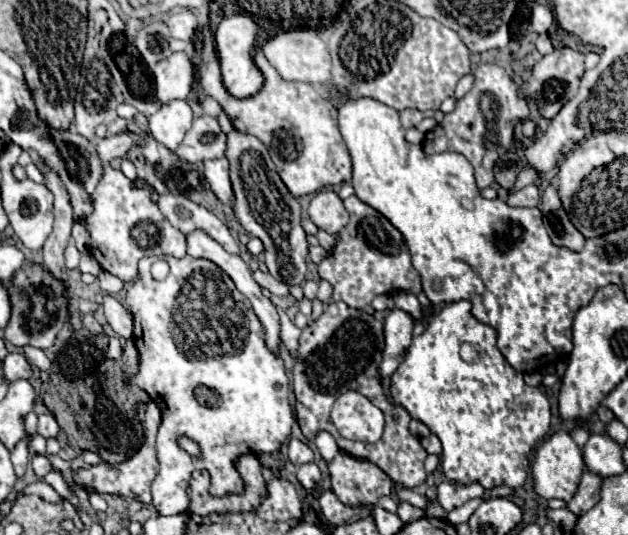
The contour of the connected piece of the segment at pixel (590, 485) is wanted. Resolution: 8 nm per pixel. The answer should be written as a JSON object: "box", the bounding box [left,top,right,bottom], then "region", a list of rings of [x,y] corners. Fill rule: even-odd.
{"box":[568,471,602,515],"region":[[[586,471],[586,473],[582,475],[578,493],[576,493],[574,499],[568,503],[568,509],[570,509],[574,515],[582,515],[582,513],[586,513],[588,509],[592,509],[592,507],[598,503],[600,487],[602,487],[602,477],[600,477],[598,473]]]}

